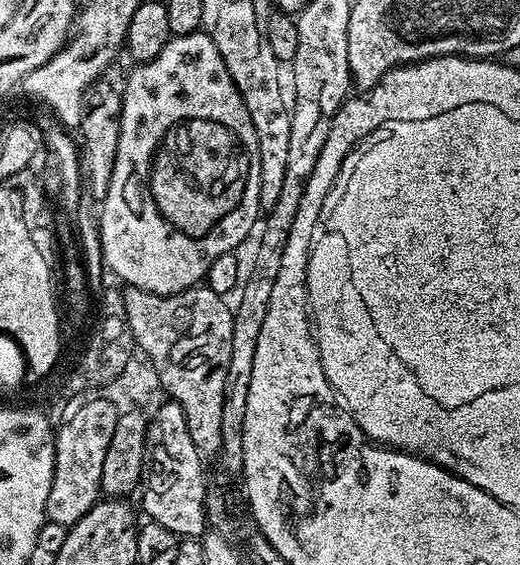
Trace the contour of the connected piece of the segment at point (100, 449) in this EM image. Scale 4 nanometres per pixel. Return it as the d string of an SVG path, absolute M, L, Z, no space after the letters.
M91 400L74 409L55 434L55 468L51 480L51 492L47 492L46 519L55 524L70 527L102 497L100 476L107 447L114 435L119 408L107 400Z

